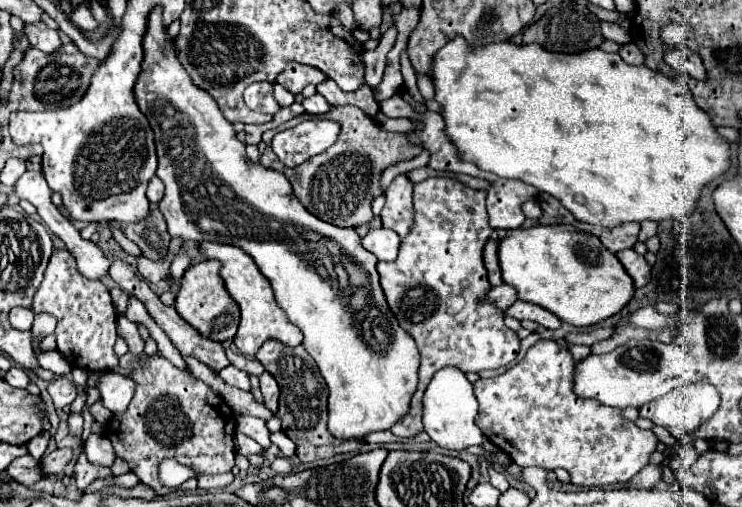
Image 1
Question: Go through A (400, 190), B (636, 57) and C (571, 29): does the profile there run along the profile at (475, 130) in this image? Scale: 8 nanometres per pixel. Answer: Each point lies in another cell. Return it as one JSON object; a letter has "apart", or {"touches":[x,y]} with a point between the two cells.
{"A":"apart","B":{"touches":[628,62]},"C":{"touches":[559,51]}}

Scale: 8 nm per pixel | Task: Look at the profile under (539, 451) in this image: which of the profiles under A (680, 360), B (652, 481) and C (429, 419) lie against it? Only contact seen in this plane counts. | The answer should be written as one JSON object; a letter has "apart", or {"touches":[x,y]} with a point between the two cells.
{"A":{"touches":[587,397]},"B":{"touches":[637,473]},"C":{"touches":[477,414]}}

